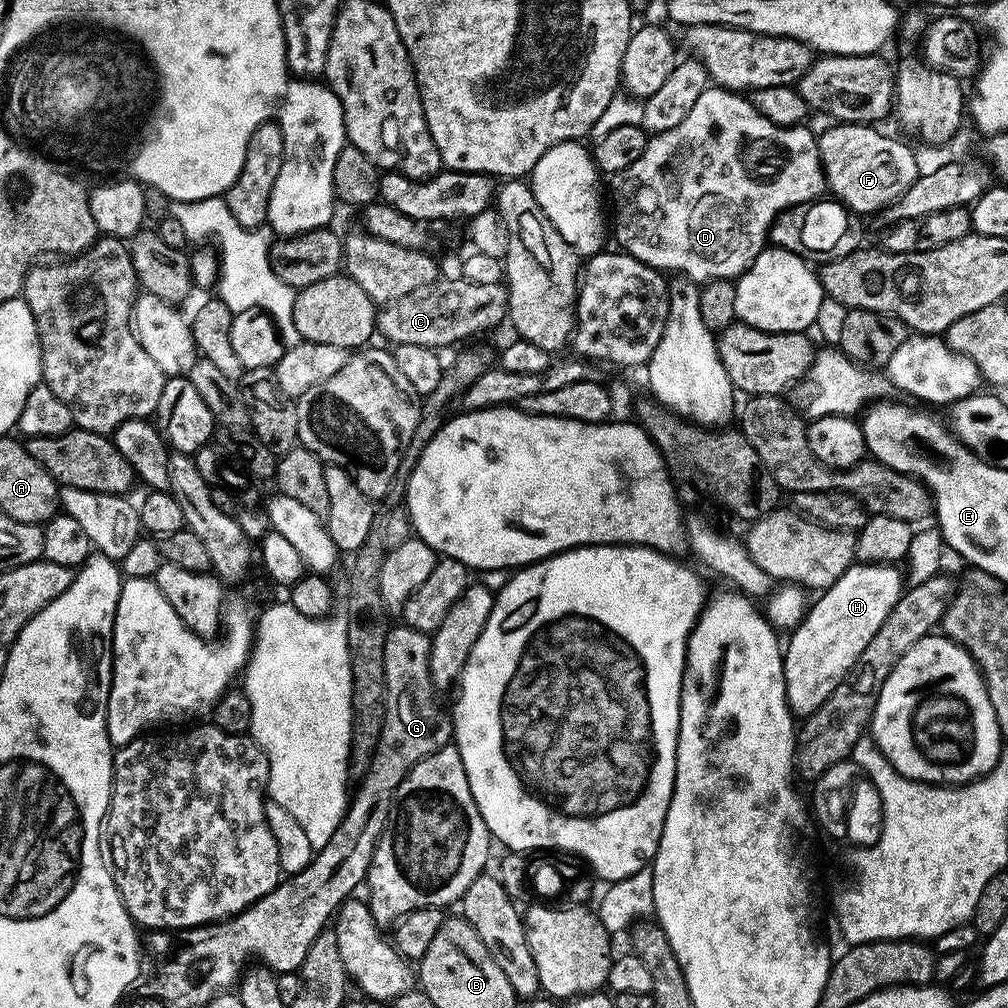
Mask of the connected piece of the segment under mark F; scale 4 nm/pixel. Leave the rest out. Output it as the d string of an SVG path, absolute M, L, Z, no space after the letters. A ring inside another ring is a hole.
M836 122L824 133L819 133L820 163L824 166L827 187L831 195L839 200L846 208L852 209L857 214L876 212L888 207L889 204L899 200L900 195L915 182L918 169L916 169L916 156L900 140L892 136L883 136L879 127L867 124L845 124Z

